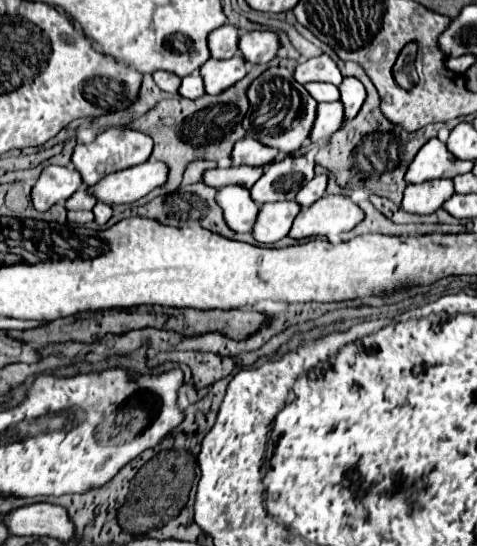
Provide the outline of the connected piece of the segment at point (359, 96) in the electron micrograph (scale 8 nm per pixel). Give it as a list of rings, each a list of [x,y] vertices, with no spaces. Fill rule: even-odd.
[[[344,77],[342,85],[338,89],[340,89],[340,95],[342,95],[340,101],[344,103],[346,121],[350,121],[350,119],[354,119],[354,115],[362,107],[362,103],[366,99],[366,89],[356,77]]]

